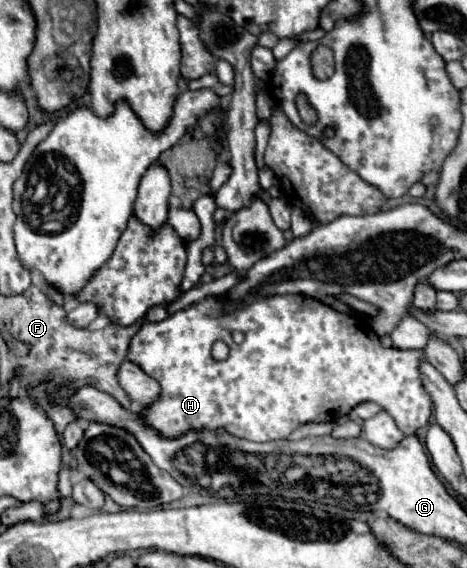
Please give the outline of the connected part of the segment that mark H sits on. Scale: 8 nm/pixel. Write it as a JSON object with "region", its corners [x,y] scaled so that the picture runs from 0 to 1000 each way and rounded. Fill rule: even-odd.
{"region":[[[610,518],[610,521],[580,521],[563,532],[546,532],[537,539],[525,539],[516,546],[503,546],[499,553],[478,553],[473,549],[473,532],[452,521],[443,528],[435,528],[430,535],[418,535],[409,539],[405,546],[388,546],[353,563],[345,563],[340,570],[306,570],[302,581],[289,588],[289,595],[281,599],[281,613],[276,613],[276,630],[281,637],[289,637],[293,644],[302,644],[323,665],[332,665],[345,680],[345,694],[332,708],[323,708],[319,715],[298,715],[298,729],[306,736],[306,746],[315,746],[319,754],[328,754],[332,761],[340,761],[349,771],[383,771],[409,757],[426,757],[426,754],[448,754],[456,761],[469,761],[469,757],[482,757],[486,764],[495,768],[507,768],[507,771],[525,771],[525,775],[537,775],[537,778],[576,778],[576,775],[602,775],[602,771],[615,771],[632,754],[649,750],[649,746],[662,746],[662,743],[717,743],[726,739],[730,732],[747,729],[764,711],[773,708],[803,708],[812,711],[824,725],[837,729],[837,736],[846,739],[850,754],[876,768],[876,764],[889,764],[897,754],[914,750],[919,746],[919,736],[923,736],[923,701],[919,694],[906,687],[906,676],[897,669],[897,637],[910,630],[906,627],[906,616],[850,616],[850,613],[820,613],[816,602],[812,602],[812,592],[790,577],[786,567],[760,560],[760,556],[747,556],[747,553],[734,553],[734,549],[722,549],[713,546],[709,539],[696,539],[687,535],[683,528],[675,525],[662,525],[662,521],[645,521],[645,518]],[[499,585],[516,585],[525,595],[516,606],[499,602],[495,588]],[[460,599],[478,599],[486,609],[490,609],[490,627],[482,634],[460,634],[452,627],[452,609]]]}

